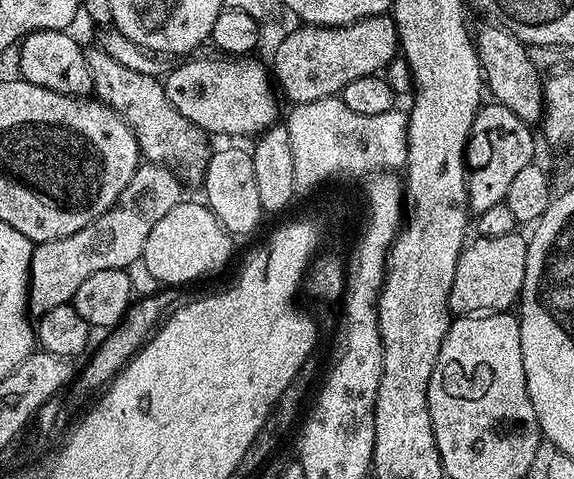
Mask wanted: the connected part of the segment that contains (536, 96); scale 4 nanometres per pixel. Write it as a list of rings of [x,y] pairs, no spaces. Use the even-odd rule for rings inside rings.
[[[485,24],[475,33],[474,43],[479,54],[482,74],[487,91],[493,99],[514,114],[522,118],[530,126],[543,119],[544,87],[539,65],[530,60],[527,45],[521,43],[516,36],[497,24]]]

